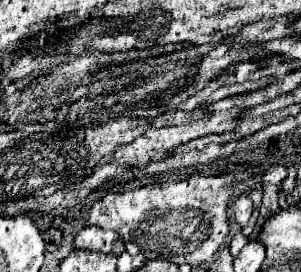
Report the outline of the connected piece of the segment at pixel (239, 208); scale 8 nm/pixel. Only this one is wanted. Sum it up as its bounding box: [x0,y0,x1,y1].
[233,195,255,227]

